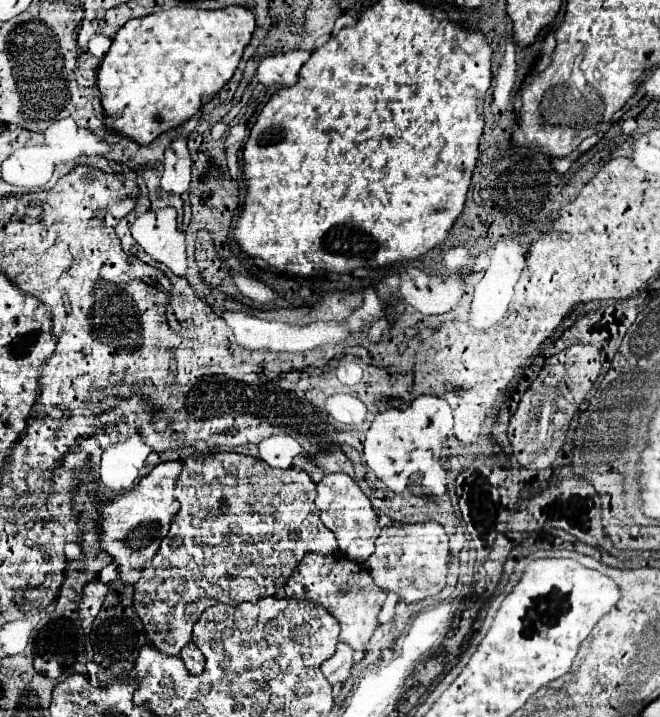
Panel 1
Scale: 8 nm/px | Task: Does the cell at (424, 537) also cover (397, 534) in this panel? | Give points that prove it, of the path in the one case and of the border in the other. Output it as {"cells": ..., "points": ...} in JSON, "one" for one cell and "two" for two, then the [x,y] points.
{"cells":"one","points":[[409,540]]}

